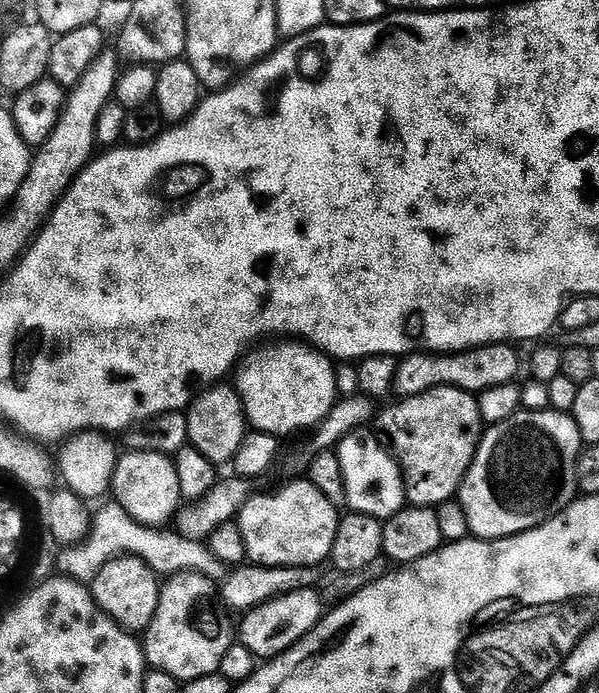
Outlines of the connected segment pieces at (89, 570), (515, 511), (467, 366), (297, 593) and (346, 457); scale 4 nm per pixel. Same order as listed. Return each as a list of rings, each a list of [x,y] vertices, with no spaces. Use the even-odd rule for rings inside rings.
[[[108,502],[103,506],[105,508],[95,509],[94,515],[90,520],[90,527],[88,529],[88,535],[78,544],[71,545],[67,549],[68,552],[59,557],[59,567],[63,569],[65,573],[71,579],[79,582],[90,582],[106,567],[107,564],[111,564],[113,560],[121,558],[135,558],[148,565],[157,577],[167,578],[170,576],[176,576],[179,572],[194,572],[199,573],[201,570],[208,570],[204,568],[213,567],[214,561],[205,548],[203,543],[191,538],[186,534],[180,534],[178,536],[174,532],[168,532],[172,530],[155,530],[145,527],[144,524],[139,524],[134,518],[130,518],[130,514],[126,514],[126,510],[122,510],[122,506],[115,502]]]
[[[521,410],[506,418],[506,422],[485,427],[458,493],[458,503],[466,516],[469,533],[477,540],[505,540],[508,536],[521,536],[523,532],[552,519],[557,512],[567,508],[577,495],[575,464],[581,451],[578,428],[566,412]]]
[[[511,343],[487,344],[481,348],[471,348],[465,352],[453,352],[451,354],[433,354],[423,350],[412,353],[411,356],[403,357],[396,365],[396,383],[394,392],[397,397],[417,396],[431,388],[442,386],[454,386],[458,390],[466,390],[473,394],[479,394],[490,390],[494,386],[506,386],[517,379],[516,375],[522,372],[522,356],[515,352]]]
[[[303,588],[294,590],[285,596],[279,596],[277,600],[266,602],[262,606],[252,608],[249,612],[243,613],[238,628],[239,643],[246,645],[257,661],[267,662],[283,652],[288,652],[302,637],[319,622],[326,611],[326,605],[321,593],[316,588]]]
[[[357,430],[341,438],[335,453],[342,466],[344,504],[348,508],[347,511],[364,514],[383,522],[404,509],[406,497],[400,465],[396,463],[393,453],[381,444],[368,430]]]

